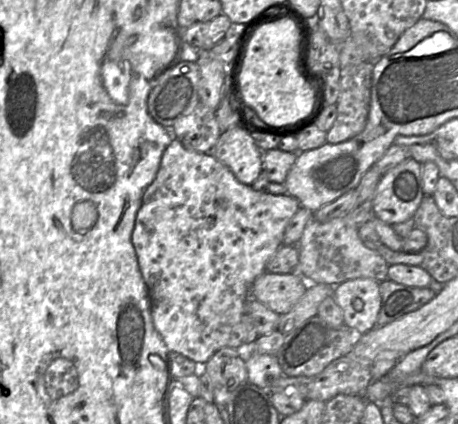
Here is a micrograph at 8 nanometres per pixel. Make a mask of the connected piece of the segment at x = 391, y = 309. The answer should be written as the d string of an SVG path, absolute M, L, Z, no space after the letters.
M386 279L379 284L381 307L377 326L387 325L431 301L437 294L429 287L412 287Z

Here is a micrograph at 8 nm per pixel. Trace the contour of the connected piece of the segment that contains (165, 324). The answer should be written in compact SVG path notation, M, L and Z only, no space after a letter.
M172 138L163 152L154 181L144 191L131 234L131 242L135 249L139 269L149 294L152 321L169 352L182 354L197 365L203 366L221 348L247 349L245 348L245 327L241 321L244 304L249 298L252 298L253 282L265 272L267 262L283 245L286 226L301 207L300 202L289 194L274 195L267 191L254 190L250 185L238 181L231 170L211 153L186 149L178 139Z

